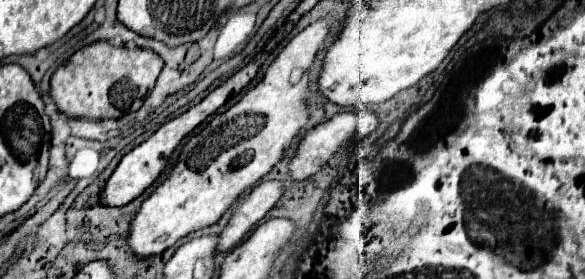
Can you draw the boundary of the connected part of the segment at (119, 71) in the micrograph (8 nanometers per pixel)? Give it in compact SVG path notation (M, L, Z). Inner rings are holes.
M96 41L78 49L64 65L54 71L50 79L50 97L68 117L118 119L142 107L146 95L154 89L162 67L164 61L152 49L128 49L114 47L108 41Z

